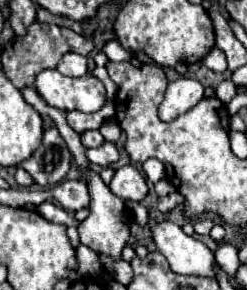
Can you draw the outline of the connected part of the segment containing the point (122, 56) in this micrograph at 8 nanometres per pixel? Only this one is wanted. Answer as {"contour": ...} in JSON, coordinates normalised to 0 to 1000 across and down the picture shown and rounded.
{"contour":[[[441,134],[441,141],[425,148],[417,176],[425,176],[425,190],[433,190],[449,210],[530,210],[538,224],[563,224],[563,210],[538,203],[538,197],[490,162],[490,148],[466,141],[466,134]]]}

